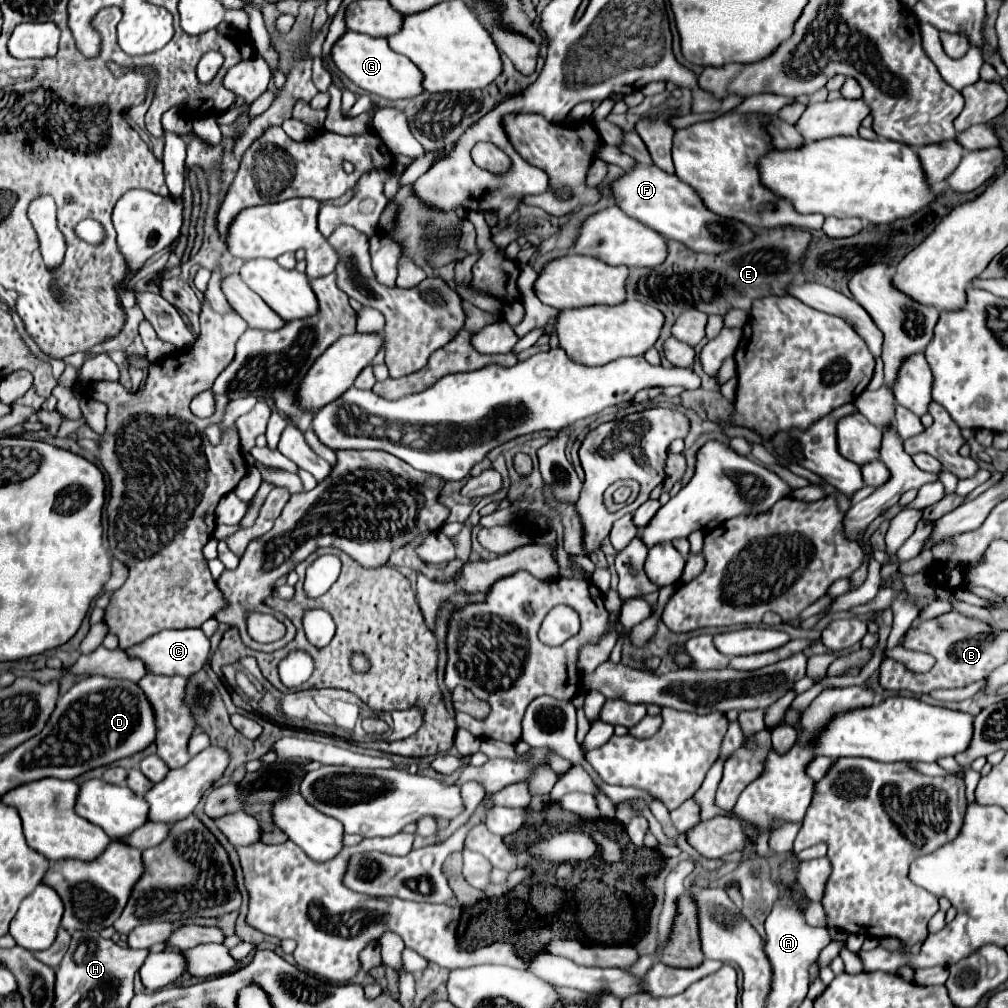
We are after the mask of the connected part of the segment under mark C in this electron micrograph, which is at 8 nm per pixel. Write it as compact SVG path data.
M185 628L185 630L163 630L155 636L151 636L149 640L145 640L143 644L137 644L133 648L127 650L131 656L137 656L145 662L145 666L149 668L149 672L153 674L167 674L167 676L193 676L199 670L203 670L203 666L209 662L209 652L211 652L211 642L209 638L203 634L201 628Z

